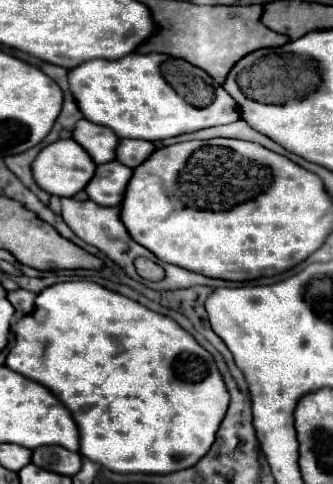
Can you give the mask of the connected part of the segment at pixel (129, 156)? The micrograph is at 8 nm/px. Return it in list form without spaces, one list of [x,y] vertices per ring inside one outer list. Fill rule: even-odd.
[[[119,140],[117,148],[115,148],[115,160],[119,160],[121,164],[125,164],[129,168],[135,168],[153,150],[155,150],[155,146],[149,144],[149,142],[145,142],[145,140]]]

